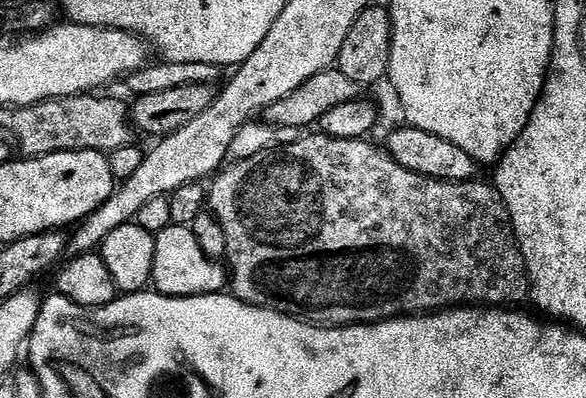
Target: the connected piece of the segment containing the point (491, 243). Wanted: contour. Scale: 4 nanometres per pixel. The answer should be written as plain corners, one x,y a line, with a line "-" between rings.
303,135
295,143
290,145
279,145
275,149
268,149
259,155
251,155
251,159
243,159
242,161
234,161
228,167
222,168
220,172
212,178
211,184
207,189
207,209
213,214
219,226
226,235
226,251
227,269
231,276
228,278
227,285
231,290
232,296
238,297
243,303
254,305
255,307
263,307
270,309
276,313
286,313
289,317
295,317
298,321
307,321
322,327
336,327
339,325
373,325
377,321
390,321
392,317
403,317
406,315
424,315
427,313
436,313
442,309
455,309
458,307
521,307
521,305
530,300
531,286
529,284
529,272
525,266
525,260
521,254
521,248
517,242
517,236
513,230
511,223
511,215
507,211
507,207
503,203
503,199
499,196
496,188
492,184
484,185
481,179
464,181
463,183
451,183
450,181
440,181
439,179
431,179
423,175
415,175
415,171
407,171
407,167
399,167
399,163
395,163
395,159
384,148
381,149
377,145
372,145
372,140
362,139
335,139
324,135
316,135
317,137
309,137

